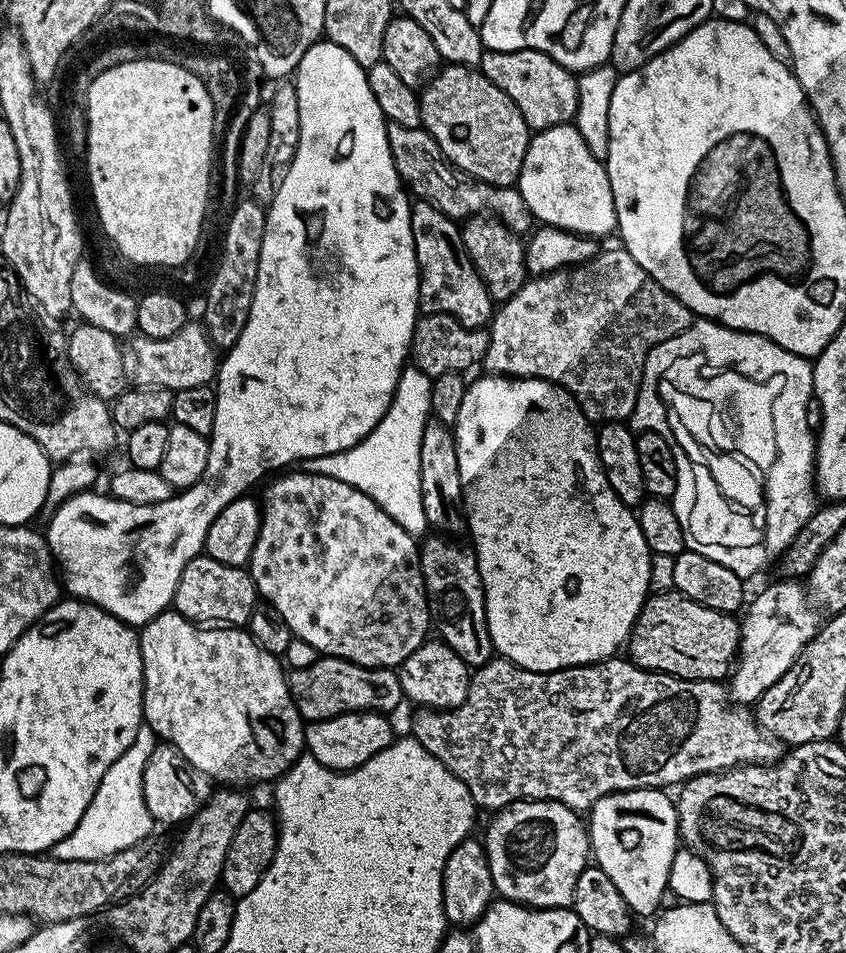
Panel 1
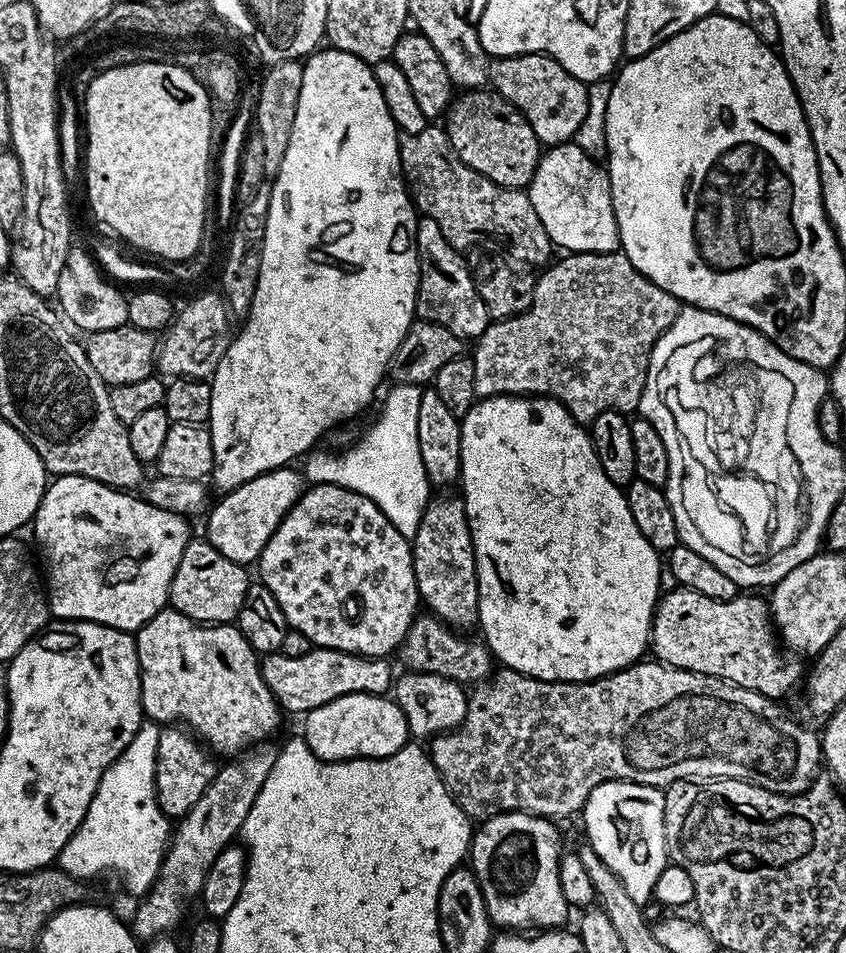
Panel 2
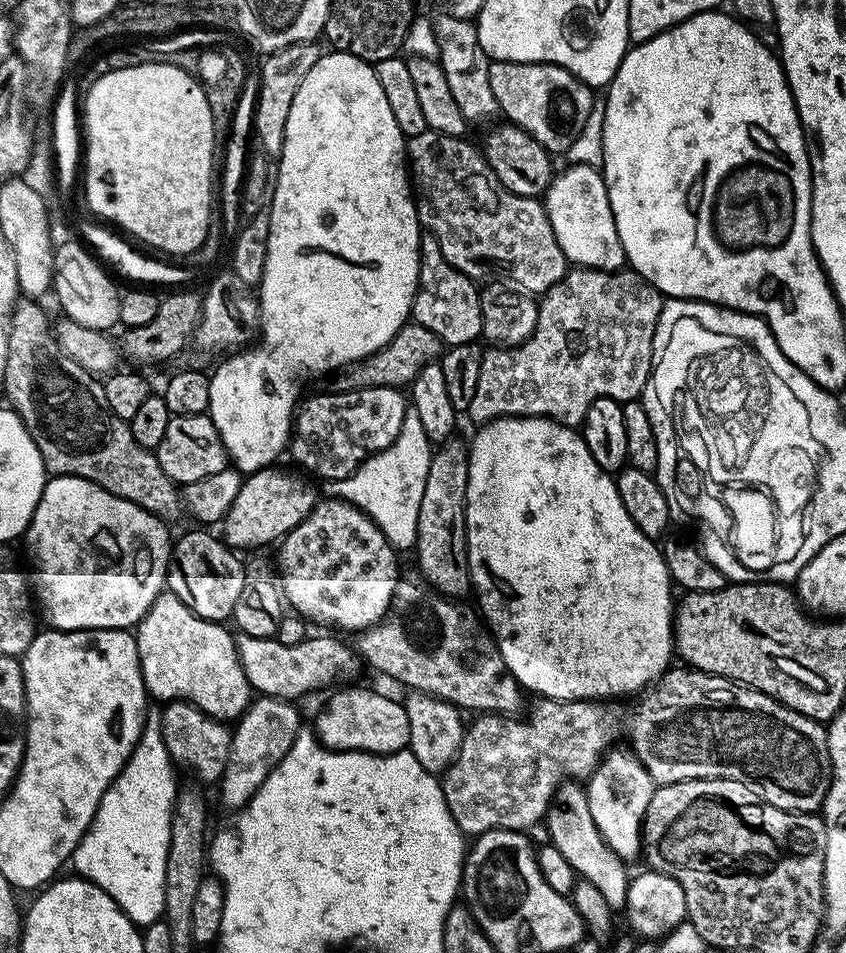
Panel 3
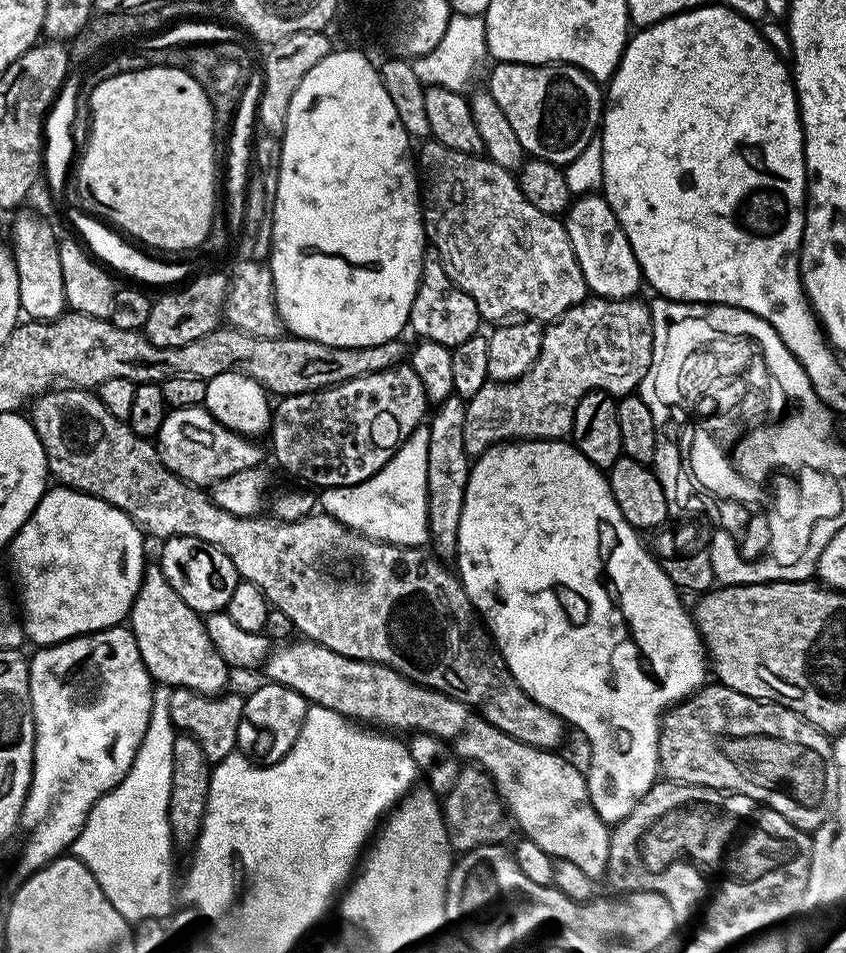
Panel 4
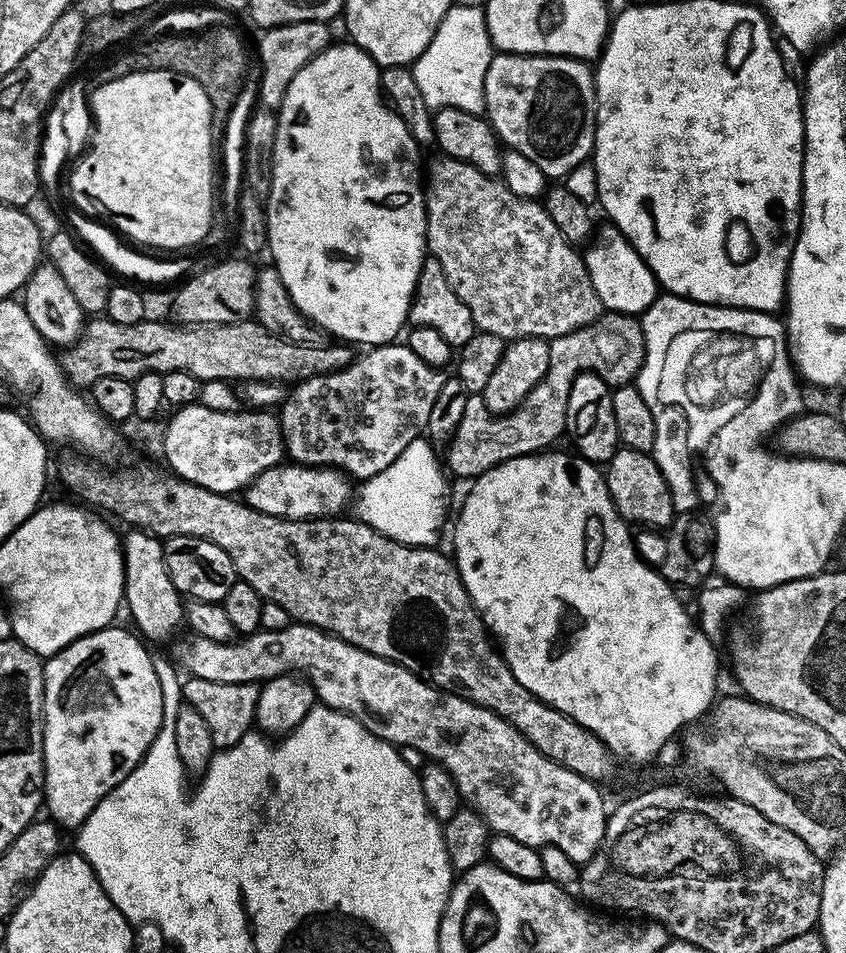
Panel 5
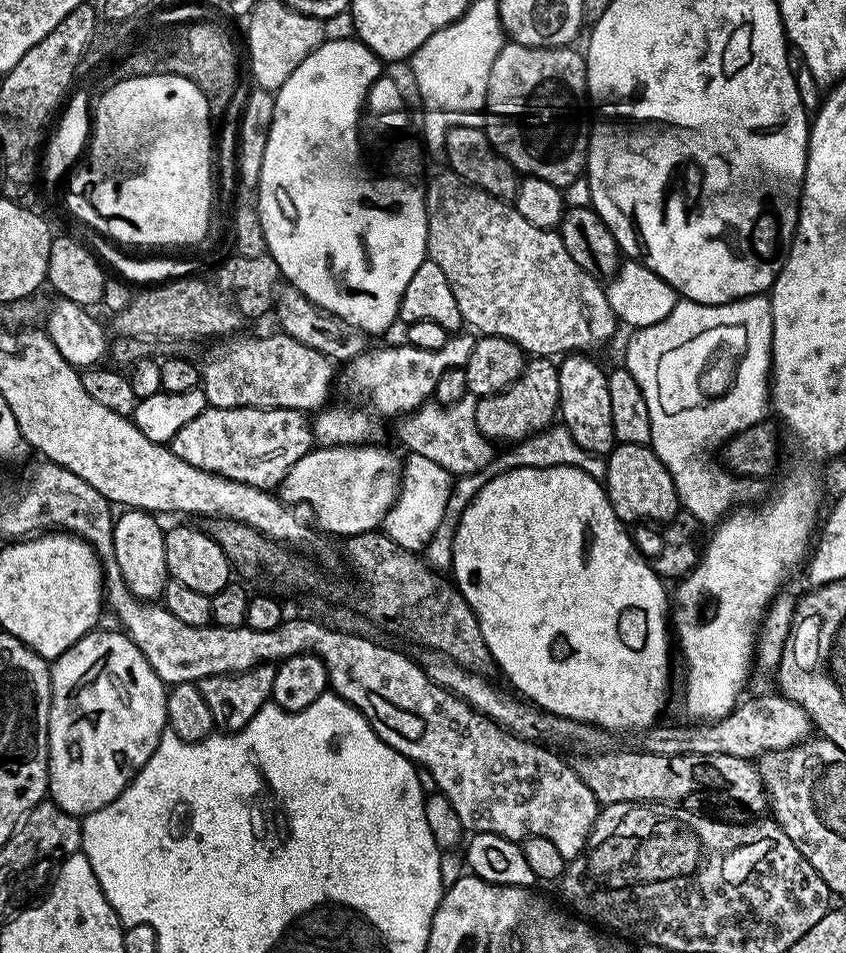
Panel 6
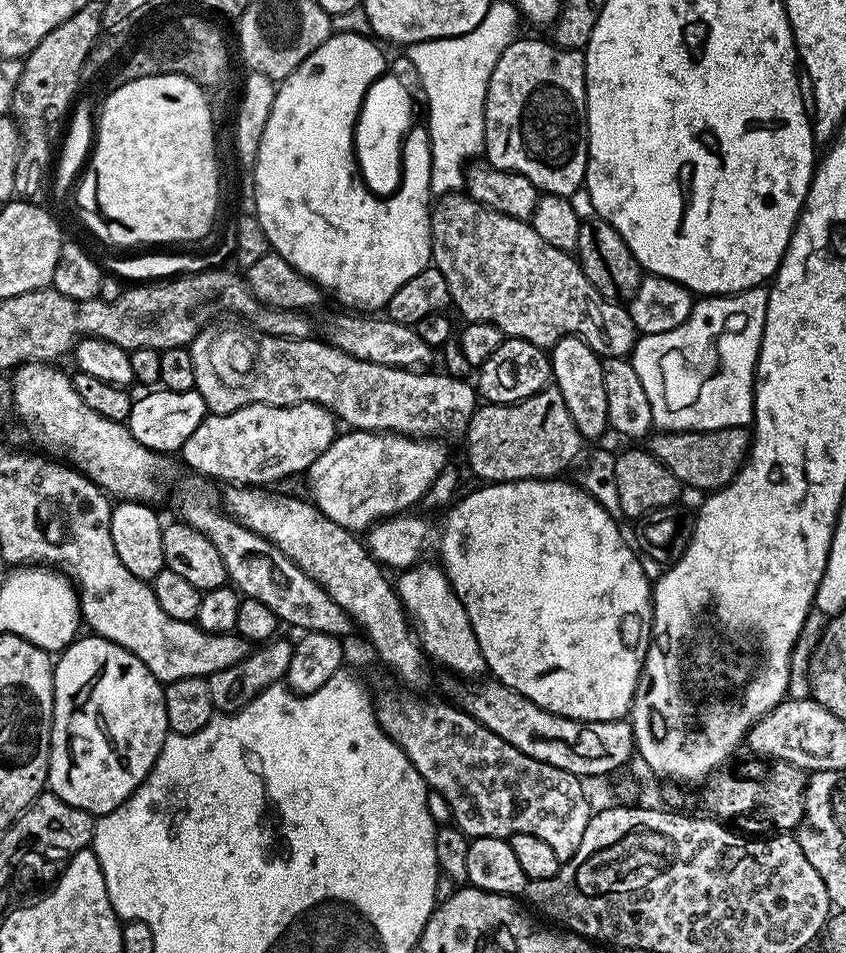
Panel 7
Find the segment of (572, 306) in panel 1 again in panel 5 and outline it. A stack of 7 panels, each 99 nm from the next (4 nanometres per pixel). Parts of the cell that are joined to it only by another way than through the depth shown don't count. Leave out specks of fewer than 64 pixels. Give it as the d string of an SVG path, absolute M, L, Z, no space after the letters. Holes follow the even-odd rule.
M605 311L594 322L575 328L565 336L556 337L550 343L550 366L542 382L538 382L538 386L526 394L514 411L493 414L484 405L483 395L469 395L466 414L462 414L462 422L458 422L458 430L447 445L447 471L453 477L475 478L510 458L551 449L555 445L552 443L560 435L563 437L568 427L566 406L574 378L581 372L592 372L610 386L631 384L640 375L645 354L644 331L639 319L621 312Z

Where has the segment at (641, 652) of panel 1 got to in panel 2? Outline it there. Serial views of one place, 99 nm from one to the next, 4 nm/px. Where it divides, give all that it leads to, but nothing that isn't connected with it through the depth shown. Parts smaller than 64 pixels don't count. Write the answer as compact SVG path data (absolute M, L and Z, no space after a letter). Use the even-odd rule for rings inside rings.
M679 586L673 589L673 592L665 591L656 601L656 613L652 616L650 652L656 655L653 657L659 663L670 668L681 668L687 672L727 680L729 684L737 684L739 688L761 692L774 701L779 701L780 696L786 695L799 680L801 683L802 668L800 672L800 664L796 661L799 659L782 651L774 631L770 604L765 597L763 600L760 594L738 594L733 600L719 600L706 598L706 594L698 594L698 590Z

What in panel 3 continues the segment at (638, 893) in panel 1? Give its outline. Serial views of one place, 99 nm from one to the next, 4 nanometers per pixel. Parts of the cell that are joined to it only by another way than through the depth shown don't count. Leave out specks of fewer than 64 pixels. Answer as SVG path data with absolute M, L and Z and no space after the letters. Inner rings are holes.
M633 763L632 772L607 772L607 767L601 766L592 773L586 784L588 801L590 802L590 814L594 814L594 822L602 834L602 838L611 846L619 856L631 858L640 856L642 852L642 825L644 815L650 806L650 798L654 791L652 775L640 765Z

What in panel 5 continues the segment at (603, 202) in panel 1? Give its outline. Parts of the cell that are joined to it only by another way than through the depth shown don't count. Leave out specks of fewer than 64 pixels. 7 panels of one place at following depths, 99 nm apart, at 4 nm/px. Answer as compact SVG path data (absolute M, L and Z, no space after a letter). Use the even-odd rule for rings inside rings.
M604 222L601 228L599 225L582 255L590 274L590 282L594 282L594 290L607 311L639 317L656 301L656 275L648 269L646 262L636 253L632 243L617 230L615 224Z

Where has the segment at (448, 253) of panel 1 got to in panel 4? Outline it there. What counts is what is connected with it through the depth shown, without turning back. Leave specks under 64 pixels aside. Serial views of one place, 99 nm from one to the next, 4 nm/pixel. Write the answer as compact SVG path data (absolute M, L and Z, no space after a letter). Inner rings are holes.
M435 250L424 253L420 285L414 294L408 323L411 331L416 331L420 340L438 342L450 349L456 348L462 342L466 342L466 338L481 331L482 317L478 306L474 306L474 298L470 298L470 294L466 294L457 286L450 274L446 274L440 255Z

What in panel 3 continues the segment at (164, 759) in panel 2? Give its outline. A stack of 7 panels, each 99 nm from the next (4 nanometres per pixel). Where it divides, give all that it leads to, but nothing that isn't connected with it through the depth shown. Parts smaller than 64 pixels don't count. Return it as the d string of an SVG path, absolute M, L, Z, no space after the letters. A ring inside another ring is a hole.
M174 700L163 705L160 712L160 737L168 751L168 759L177 769L185 768L192 776L197 776L204 784L215 785L223 776L232 745L232 732L227 723L207 716L193 704Z

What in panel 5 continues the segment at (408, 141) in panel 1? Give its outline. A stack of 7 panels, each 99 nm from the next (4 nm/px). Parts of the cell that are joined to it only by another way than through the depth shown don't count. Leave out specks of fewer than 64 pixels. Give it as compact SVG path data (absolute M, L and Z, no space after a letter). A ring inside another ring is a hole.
M436 154L436 157L429 164L427 161L426 183L423 185L423 189L424 209L428 223L427 251L430 253L431 259L442 262L442 271L446 274L446 282L450 282L450 290L454 290L454 294L458 294L458 298L462 298L462 302L466 302L466 310L470 310L472 321L476 323L479 331L498 334L505 342L529 338L539 338L551 342L558 336L565 336L568 332L573 332L575 328L581 328L590 322L594 322L605 311L604 304L594 290L594 282L590 282L590 274L584 265L583 255L573 245L569 244L568 239L558 230L558 226L554 226L554 222L543 203L535 200L524 200L521 196L513 194L506 187L503 179L482 174L482 170L478 170L458 158L450 158L443 154Z

